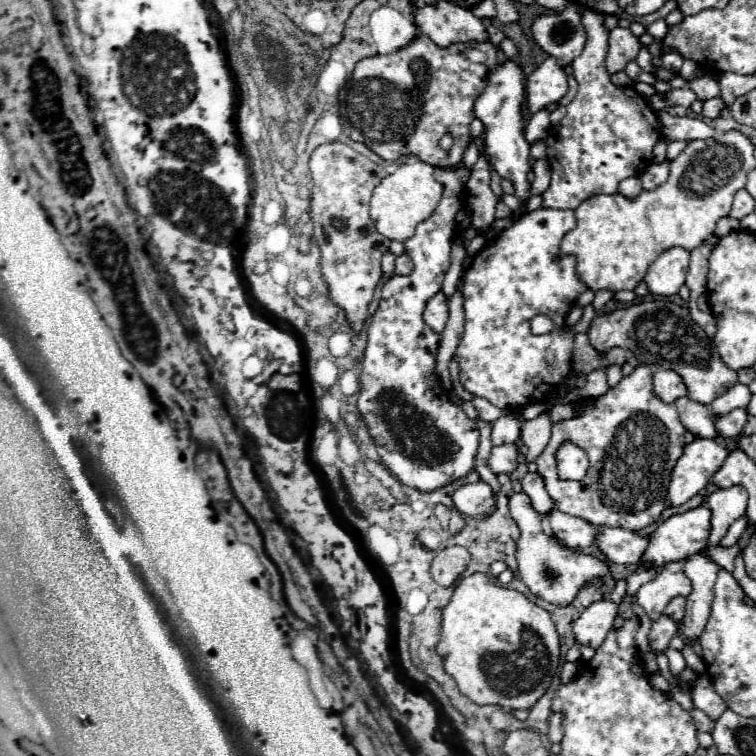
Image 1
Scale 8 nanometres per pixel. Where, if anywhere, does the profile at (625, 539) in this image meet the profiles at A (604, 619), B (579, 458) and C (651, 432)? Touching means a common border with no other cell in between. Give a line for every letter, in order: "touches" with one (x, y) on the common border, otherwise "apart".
A: apart
B: apart
C: touches (618, 527)

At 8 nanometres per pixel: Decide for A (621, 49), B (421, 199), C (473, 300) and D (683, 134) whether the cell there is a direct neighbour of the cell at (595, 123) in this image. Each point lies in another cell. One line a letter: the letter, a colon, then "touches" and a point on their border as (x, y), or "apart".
A: touches (606, 53)
B: apart
C: touches (558, 208)
D: touches (659, 122)

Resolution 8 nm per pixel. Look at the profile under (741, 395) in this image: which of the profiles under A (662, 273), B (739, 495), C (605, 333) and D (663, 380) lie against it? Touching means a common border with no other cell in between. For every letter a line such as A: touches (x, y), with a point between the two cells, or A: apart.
A: apart
B: apart
C: touches (723, 393)
D: apart

